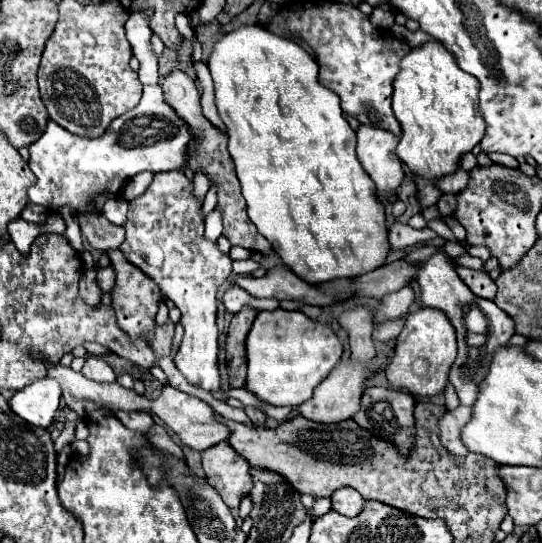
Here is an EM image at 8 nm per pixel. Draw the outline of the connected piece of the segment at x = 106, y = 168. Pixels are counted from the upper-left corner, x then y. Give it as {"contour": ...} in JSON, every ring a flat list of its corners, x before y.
{"contour":[[160,85,156,87,144,87,144,95,140,99,140,103,130,109,128,113,120,115,118,119,114,119,110,123,110,127,106,129,104,135,96,137,96,139,86,139,86,137,78,137,72,135,70,131,66,131,64,127,60,127,54,121,48,121,48,127,44,131,44,135,30,147,30,169,36,175,36,183,28,189,28,199,30,203,42,205,48,211,60,211,62,207,70,207,72,211,86,215,86,213,100,213,104,203,112,197,116,197,122,191,122,185,132,179,134,175,142,173,142,171,172,171,172,169,180,169,184,165,184,157,186,157,186,145,190,141,190,133,186,123,172,111,170,105,164,103,162,97,162,89]]}

